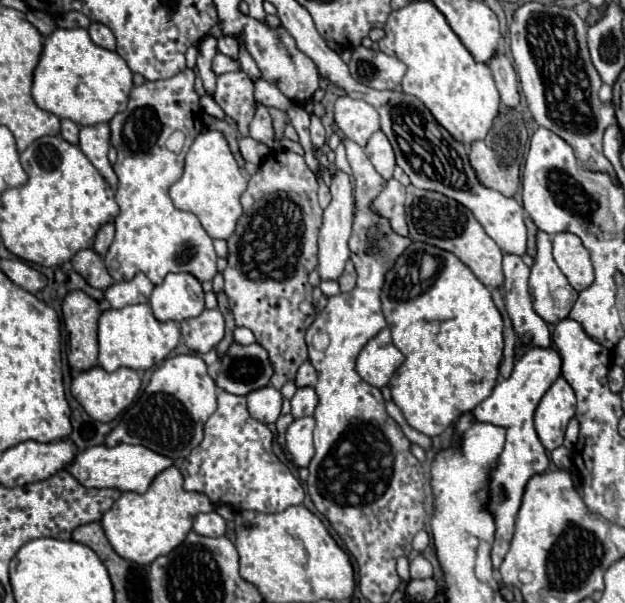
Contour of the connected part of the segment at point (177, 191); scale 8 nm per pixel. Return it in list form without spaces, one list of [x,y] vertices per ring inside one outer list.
[[[205,131],[201,133],[187,151],[183,177],[171,187],[171,199],[177,209],[193,213],[203,229],[213,239],[229,239],[235,231],[237,219],[243,209],[239,203],[241,193],[247,189],[247,181],[241,175],[241,169],[227,145],[227,139],[221,131]]]

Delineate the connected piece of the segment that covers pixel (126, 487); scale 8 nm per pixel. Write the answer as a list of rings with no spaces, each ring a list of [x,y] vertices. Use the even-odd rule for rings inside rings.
[[[115,445],[115,447],[89,447],[81,451],[71,465],[67,465],[67,471],[85,487],[115,487],[119,491],[135,491],[135,493],[145,493],[151,481],[167,467],[173,465],[173,459],[159,455],[143,445]]]

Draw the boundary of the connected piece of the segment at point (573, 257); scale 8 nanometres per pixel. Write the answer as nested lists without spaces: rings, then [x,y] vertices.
[[[569,231],[551,237],[553,257],[559,269],[569,279],[571,287],[577,292],[586,289],[594,281],[594,269],[589,259],[589,251],[583,247],[581,239]]]

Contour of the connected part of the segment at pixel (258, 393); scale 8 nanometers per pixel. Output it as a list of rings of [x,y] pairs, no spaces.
[[[271,385],[263,389],[255,389],[247,395],[247,407],[251,417],[265,425],[271,425],[277,421],[277,417],[281,415],[281,401],[283,401],[281,393]]]

